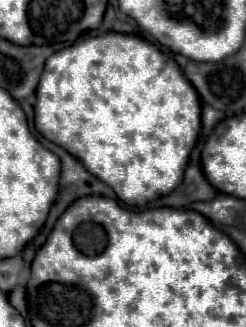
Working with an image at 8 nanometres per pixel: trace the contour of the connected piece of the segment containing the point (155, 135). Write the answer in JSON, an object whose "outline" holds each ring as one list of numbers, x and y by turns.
{"outline":[[105,33,99,37,83,37,77,42,64,47,61,51,53,53,47,61,45,61,45,69,41,73,39,79,39,87,37,87,37,105,35,105,35,127,53,143,65,147,73,157,81,159,87,165,87,171,93,173,95,177,99,177,103,183,107,183,109,187,113,187,113,191,119,195,121,201,125,201,127,205,147,205,149,201,161,197,161,195,169,195,181,181,183,181,183,171,187,167,191,149,195,147,199,129,201,129,201,99,199,93,195,91,195,87,191,85,191,81,183,75,183,71,179,69,179,65,167,57,163,51,159,51,153,43,137,37,137,35,123,35,123,33]]}

